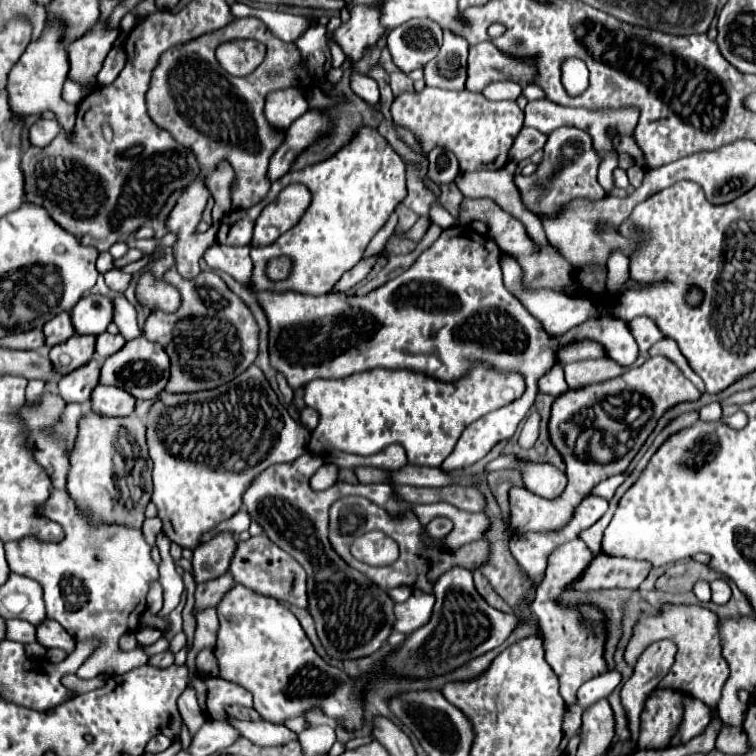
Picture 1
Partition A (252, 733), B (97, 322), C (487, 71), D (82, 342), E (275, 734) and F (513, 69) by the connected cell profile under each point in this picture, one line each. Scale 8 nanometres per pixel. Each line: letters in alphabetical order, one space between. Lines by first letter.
A E
B
C F
D

